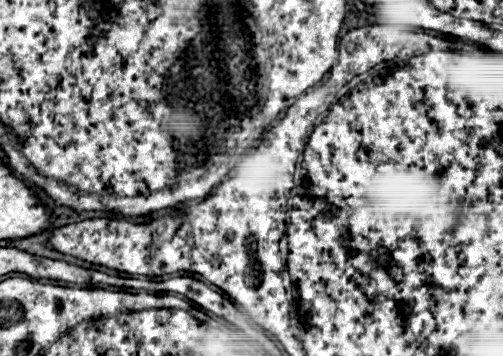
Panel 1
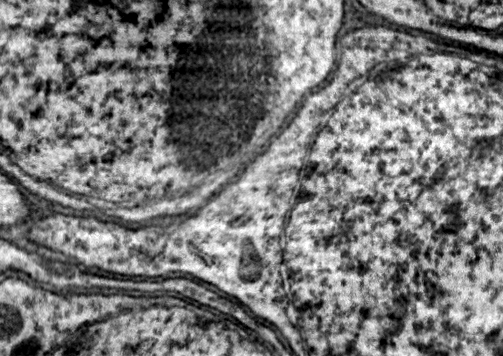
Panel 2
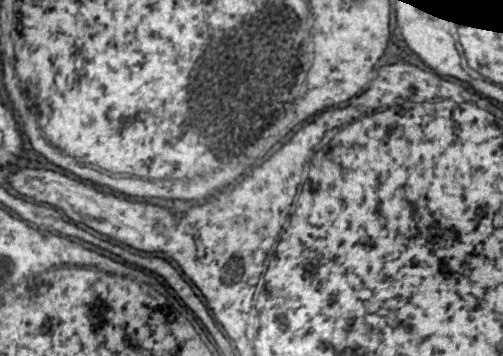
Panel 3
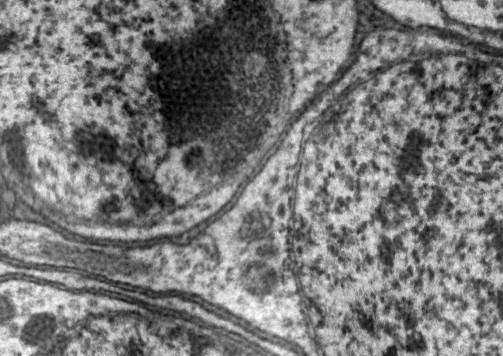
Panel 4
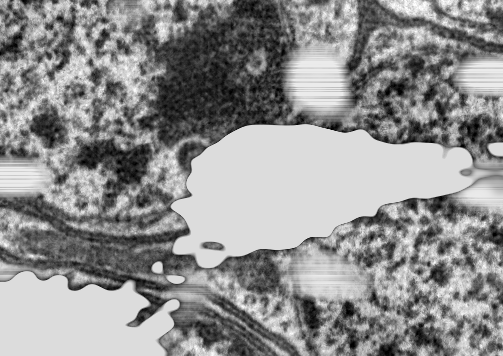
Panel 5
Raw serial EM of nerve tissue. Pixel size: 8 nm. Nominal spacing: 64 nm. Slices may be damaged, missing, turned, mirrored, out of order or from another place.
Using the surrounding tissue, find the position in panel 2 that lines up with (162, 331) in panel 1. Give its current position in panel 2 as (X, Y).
(157, 329)

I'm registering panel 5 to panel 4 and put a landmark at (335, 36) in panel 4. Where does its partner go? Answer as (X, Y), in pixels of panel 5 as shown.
(336, 33)

